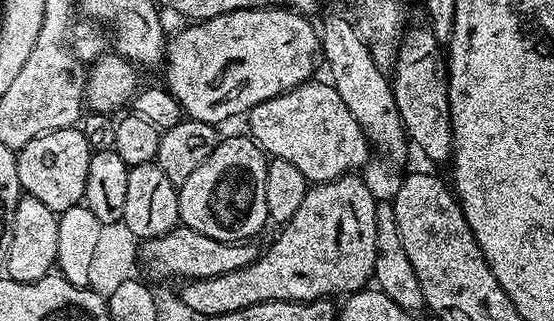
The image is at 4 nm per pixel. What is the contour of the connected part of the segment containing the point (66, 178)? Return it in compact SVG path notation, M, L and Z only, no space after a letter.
M71 127L48 131L34 137L23 149L17 150L18 182L29 196L40 199L44 207L61 214L73 205L83 204L88 183L88 163L92 146L81 133L81 128Z

